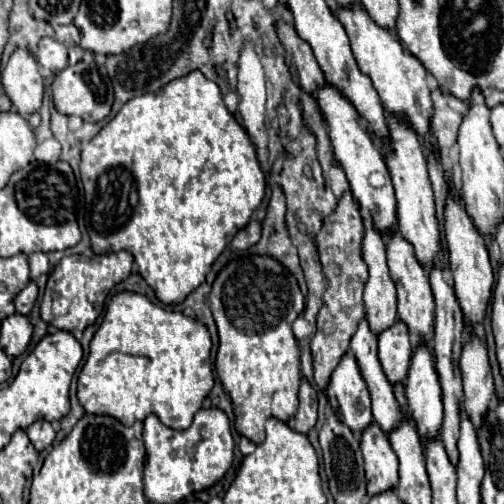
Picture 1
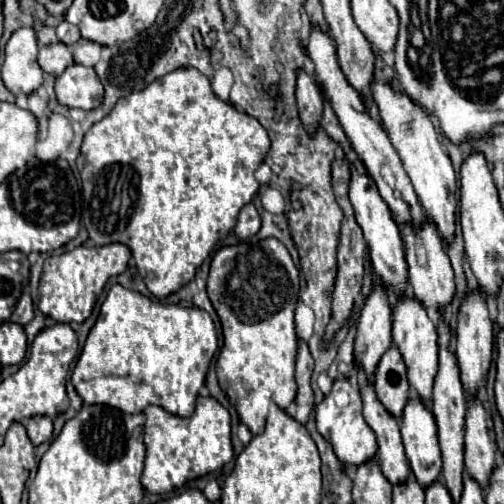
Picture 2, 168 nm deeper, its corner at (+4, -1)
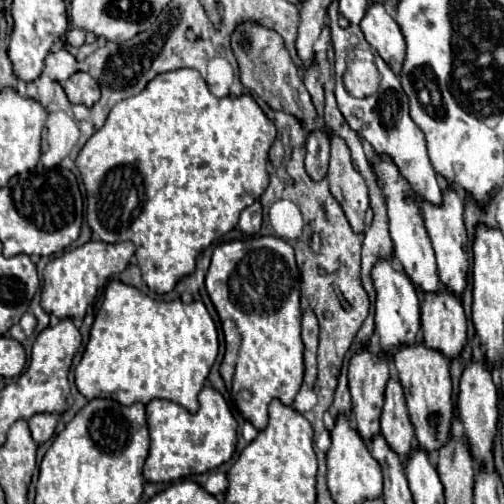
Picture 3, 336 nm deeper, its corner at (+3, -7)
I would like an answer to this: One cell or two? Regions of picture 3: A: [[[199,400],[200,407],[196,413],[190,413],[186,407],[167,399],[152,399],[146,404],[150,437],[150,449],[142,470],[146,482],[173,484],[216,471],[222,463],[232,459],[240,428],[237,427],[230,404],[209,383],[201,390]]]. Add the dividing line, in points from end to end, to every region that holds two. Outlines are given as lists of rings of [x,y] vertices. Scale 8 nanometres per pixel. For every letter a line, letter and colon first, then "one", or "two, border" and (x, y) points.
A: one

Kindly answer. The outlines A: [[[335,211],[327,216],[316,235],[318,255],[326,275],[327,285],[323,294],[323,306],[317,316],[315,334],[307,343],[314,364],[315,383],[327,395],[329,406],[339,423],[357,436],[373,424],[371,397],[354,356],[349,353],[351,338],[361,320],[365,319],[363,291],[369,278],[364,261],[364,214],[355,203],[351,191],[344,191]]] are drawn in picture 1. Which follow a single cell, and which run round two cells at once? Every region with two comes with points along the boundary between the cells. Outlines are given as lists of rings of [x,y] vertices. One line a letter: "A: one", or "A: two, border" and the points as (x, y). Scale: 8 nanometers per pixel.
A: two, border (348, 353), (339, 360), (337, 366), (331, 372), (324, 389)

